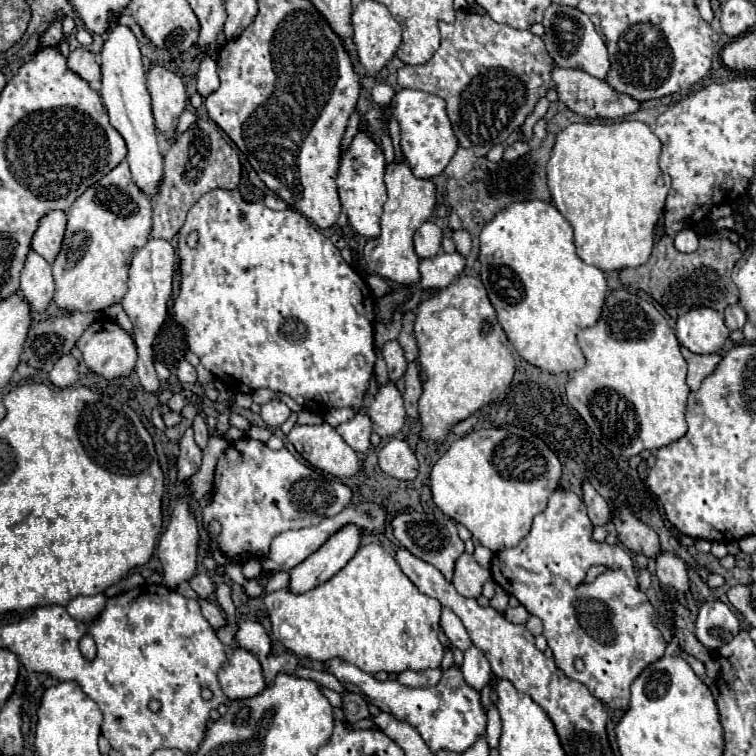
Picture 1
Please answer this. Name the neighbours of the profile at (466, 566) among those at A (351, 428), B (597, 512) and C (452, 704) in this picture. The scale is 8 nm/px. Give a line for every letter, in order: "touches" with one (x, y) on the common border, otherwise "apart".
A: apart
B: apart
C: apart

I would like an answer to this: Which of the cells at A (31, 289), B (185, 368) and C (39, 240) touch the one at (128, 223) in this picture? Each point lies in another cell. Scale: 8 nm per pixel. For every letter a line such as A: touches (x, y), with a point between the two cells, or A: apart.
A: touches (54, 281)
B: apart
C: touches (63, 238)

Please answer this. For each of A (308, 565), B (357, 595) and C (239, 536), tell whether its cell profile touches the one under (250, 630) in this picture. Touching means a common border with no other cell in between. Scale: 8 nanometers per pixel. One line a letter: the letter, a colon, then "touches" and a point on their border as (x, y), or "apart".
A: apart
B: touches (270, 635)
C: apart

